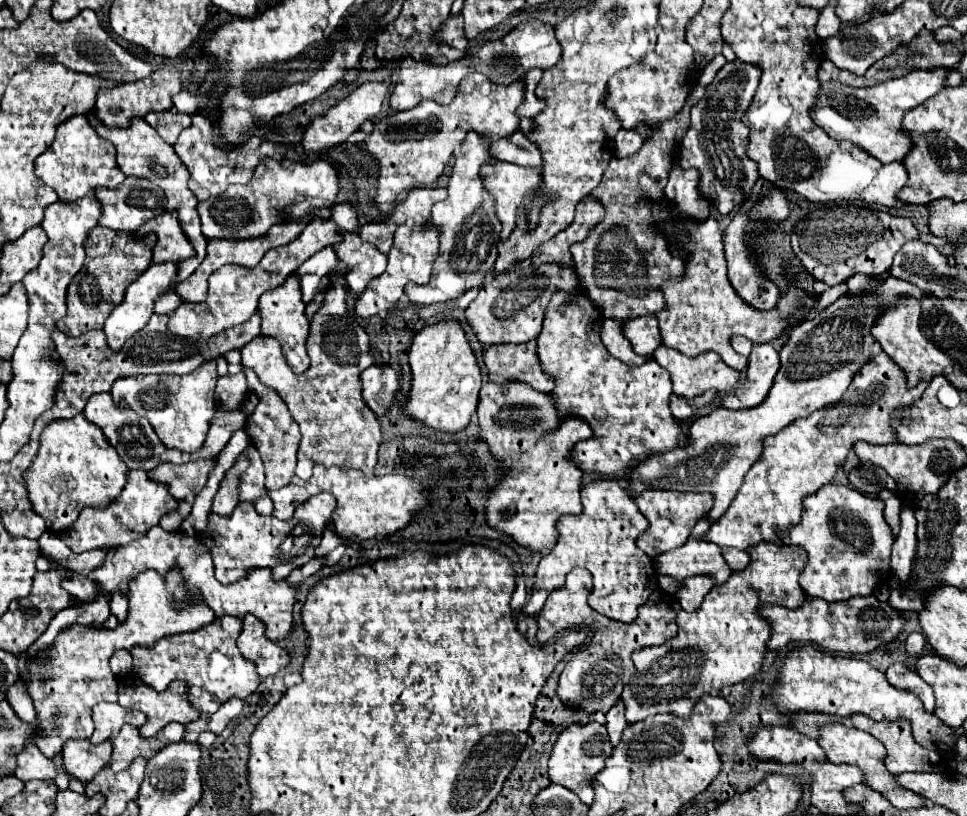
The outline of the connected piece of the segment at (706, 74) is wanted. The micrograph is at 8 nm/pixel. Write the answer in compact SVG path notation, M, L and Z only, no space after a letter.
M717 55L701 73L699 73L699 85L703 85L703 87L707 87L711 81L713 81L713 77L715 77L715 73L725 65L725 57L723 55Z

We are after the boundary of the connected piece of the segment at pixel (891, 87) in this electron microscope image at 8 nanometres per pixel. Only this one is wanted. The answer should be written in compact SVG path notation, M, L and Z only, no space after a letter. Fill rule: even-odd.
M929 69L929 71L913 71L899 79L883 81L875 87L847 87L837 81L827 81L819 87L819 101L811 113L815 125L819 125L829 137L837 141L851 141L881 163L903 163L905 155L913 149L911 135L901 127L903 115L907 115L915 101L925 101L925 83L947 83L947 75L951 69ZM867 109L861 115L859 111ZM875 111L875 113L869 113Z

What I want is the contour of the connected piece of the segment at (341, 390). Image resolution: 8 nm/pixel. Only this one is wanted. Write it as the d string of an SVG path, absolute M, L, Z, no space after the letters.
M321 315L311 319L311 333L307 341L311 365L303 375L293 375L293 369L281 353L277 339L255 337L241 349L243 365L257 371L261 381L281 393L297 425L301 427L299 461L295 475L303 481L309 479L315 465L373 471L377 465L377 451L381 445L381 429L377 417L367 409L361 397L359 375L373 365L369 357L369 335L365 329L345 315Z

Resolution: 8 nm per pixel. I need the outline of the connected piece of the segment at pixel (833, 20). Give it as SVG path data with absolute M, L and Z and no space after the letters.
M827 5L827 7L819 13L817 35L819 35L821 39L827 39L827 37L831 37L833 33L837 33L839 29L841 29L841 21L839 21L839 17L835 15L833 5Z

